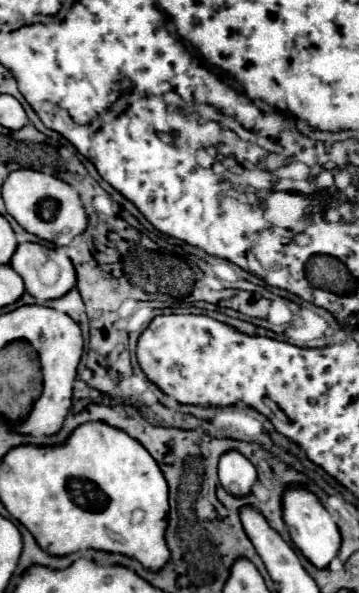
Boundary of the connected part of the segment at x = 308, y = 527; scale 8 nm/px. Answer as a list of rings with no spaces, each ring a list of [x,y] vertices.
[[[294,487],[284,493],[284,521],[288,525],[290,537],[294,545],[302,551],[302,555],[316,567],[316,569],[326,569],[330,561],[338,555],[340,549],[340,531],[336,523],[332,521],[330,513],[322,507],[318,497],[310,493],[304,487]]]

